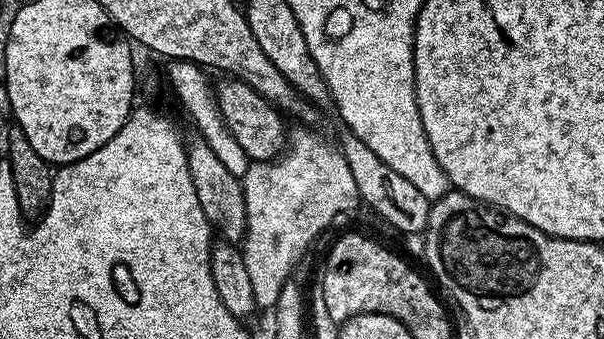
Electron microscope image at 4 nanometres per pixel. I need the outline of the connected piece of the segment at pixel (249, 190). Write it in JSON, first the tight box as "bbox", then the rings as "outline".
{"bbox":[241,128,360,308],"outline":[[[299,128],[289,138],[289,145],[282,155],[269,162],[251,162],[241,175],[245,192],[245,212],[247,213],[247,232],[243,236],[241,249],[245,269],[253,284],[256,307],[274,308],[281,296],[281,288],[292,281],[295,265],[303,258],[303,253],[311,246],[311,241],[334,220],[338,214],[360,205],[356,181],[349,170],[345,156],[334,141],[326,142],[311,128]]]}

